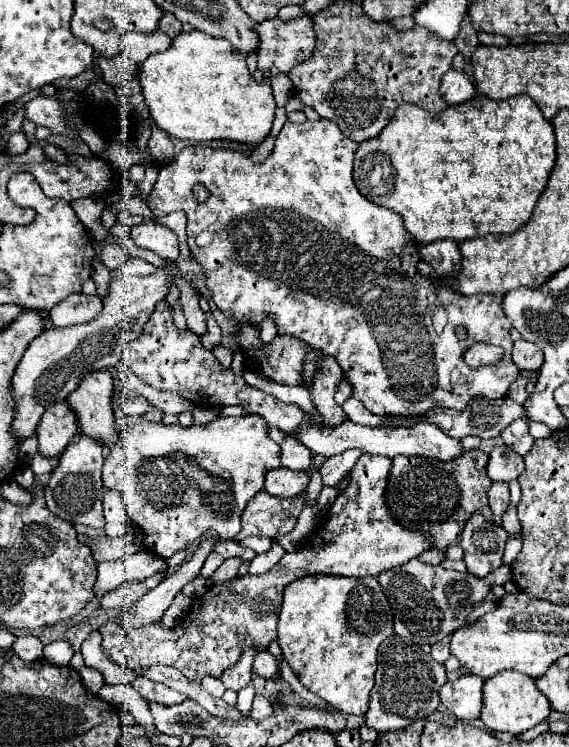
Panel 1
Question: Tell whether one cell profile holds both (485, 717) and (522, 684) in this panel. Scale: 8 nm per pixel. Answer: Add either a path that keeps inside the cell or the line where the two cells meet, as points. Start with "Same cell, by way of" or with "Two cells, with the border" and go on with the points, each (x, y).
Same cell, by way of (500, 685)

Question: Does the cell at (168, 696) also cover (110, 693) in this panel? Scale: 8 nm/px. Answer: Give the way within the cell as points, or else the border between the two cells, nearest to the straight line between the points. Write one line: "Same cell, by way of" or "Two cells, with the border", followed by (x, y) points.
Two cells, with the border (132, 684), (133, 688), (138, 693), (140, 693), (140, 695), (147, 702), (149, 702)

